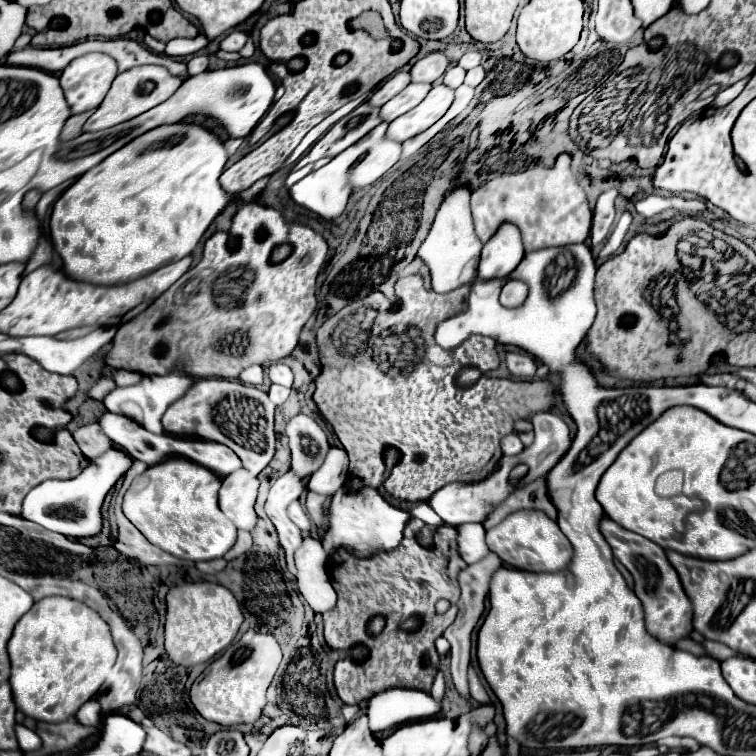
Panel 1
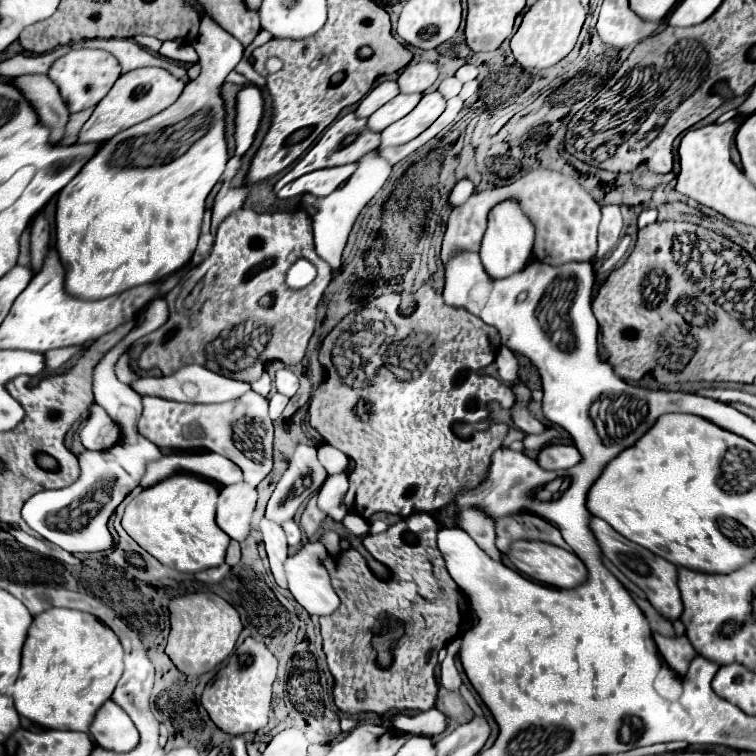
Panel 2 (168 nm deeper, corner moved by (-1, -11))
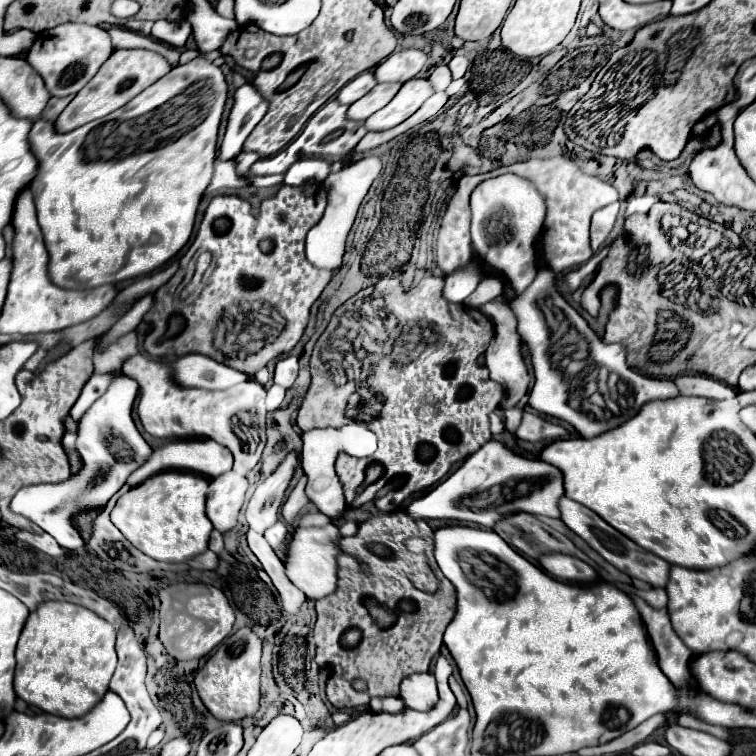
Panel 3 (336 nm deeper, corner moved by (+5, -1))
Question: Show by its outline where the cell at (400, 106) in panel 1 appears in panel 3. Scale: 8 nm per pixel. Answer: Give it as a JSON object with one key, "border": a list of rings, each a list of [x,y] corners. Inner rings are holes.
{"border":[[[377,84],[369,94],[365,94],[361,100],[357,100],[347,116],[351,120],[367,120],[371,114],[375,114],[377,110],[381,110],[383,106],[387,106],[387,102],[391,102],[391,98],[395,98],[395,94],[399,92],[401,84]]]}

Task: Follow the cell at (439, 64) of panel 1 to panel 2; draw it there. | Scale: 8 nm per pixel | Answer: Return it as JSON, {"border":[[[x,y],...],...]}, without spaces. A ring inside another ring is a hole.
{"border":[[[417,62],[417,64],[407,64],[397,78],[399,92],[411,94],[411,92],[425,92],[439,76],[437,64],[433,62]]]}

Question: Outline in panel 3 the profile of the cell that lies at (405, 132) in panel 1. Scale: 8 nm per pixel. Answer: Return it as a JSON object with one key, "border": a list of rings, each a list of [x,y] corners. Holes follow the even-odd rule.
{"border":[[[413,78],[413,80],[405,82],[401,86],[401,90],[397,92],[397,96],[385,108],[377,110],[371,118],[367,118],[367,122],[365,122],[367,130],[381,132],[381,130],[401,124],[411,114],[415,114],[431,94],[433,94],[433,88],[431,88],[429,80],[425,80],[425,78]]]}

